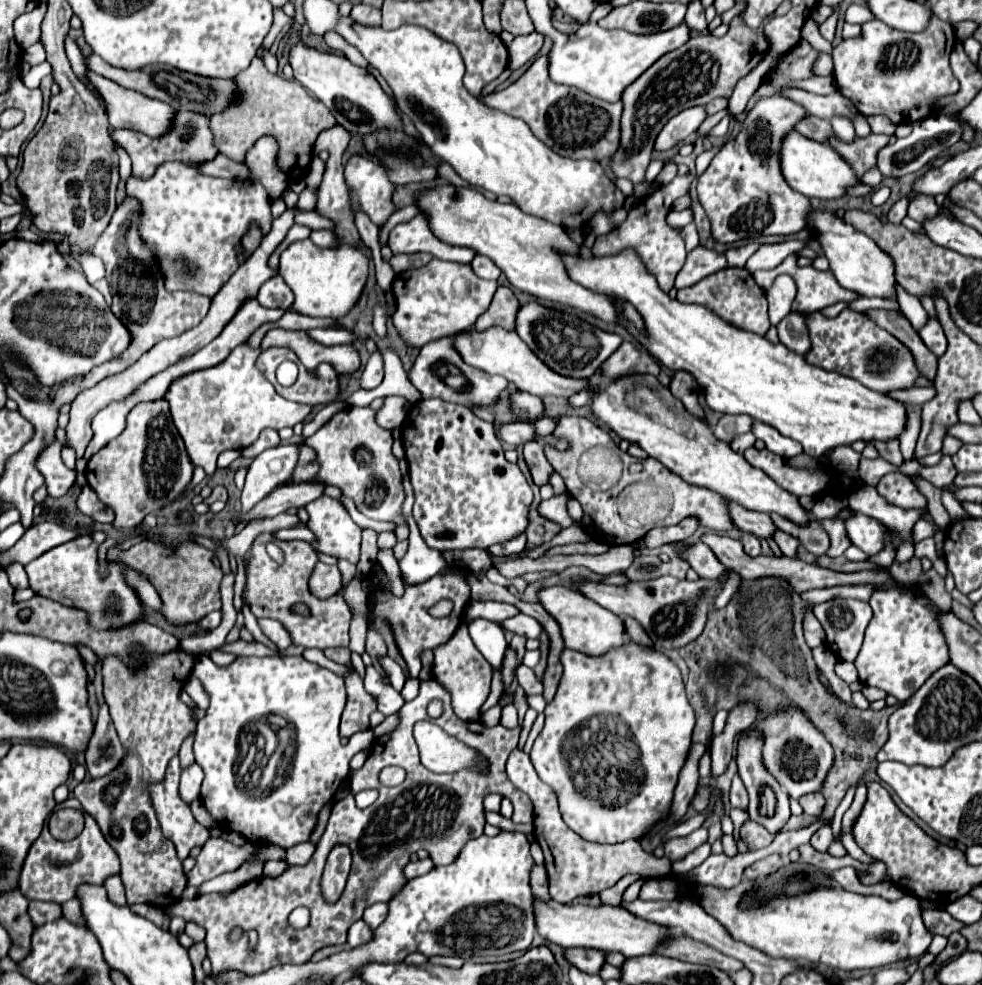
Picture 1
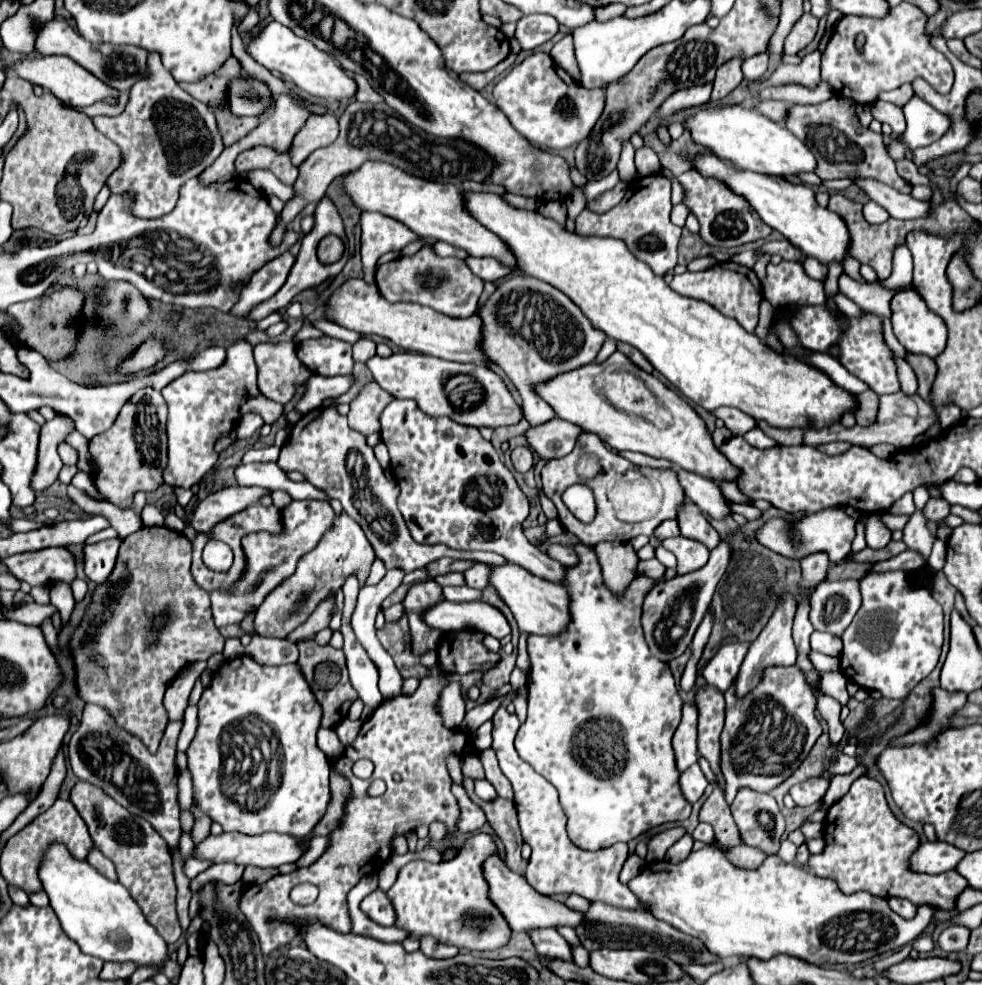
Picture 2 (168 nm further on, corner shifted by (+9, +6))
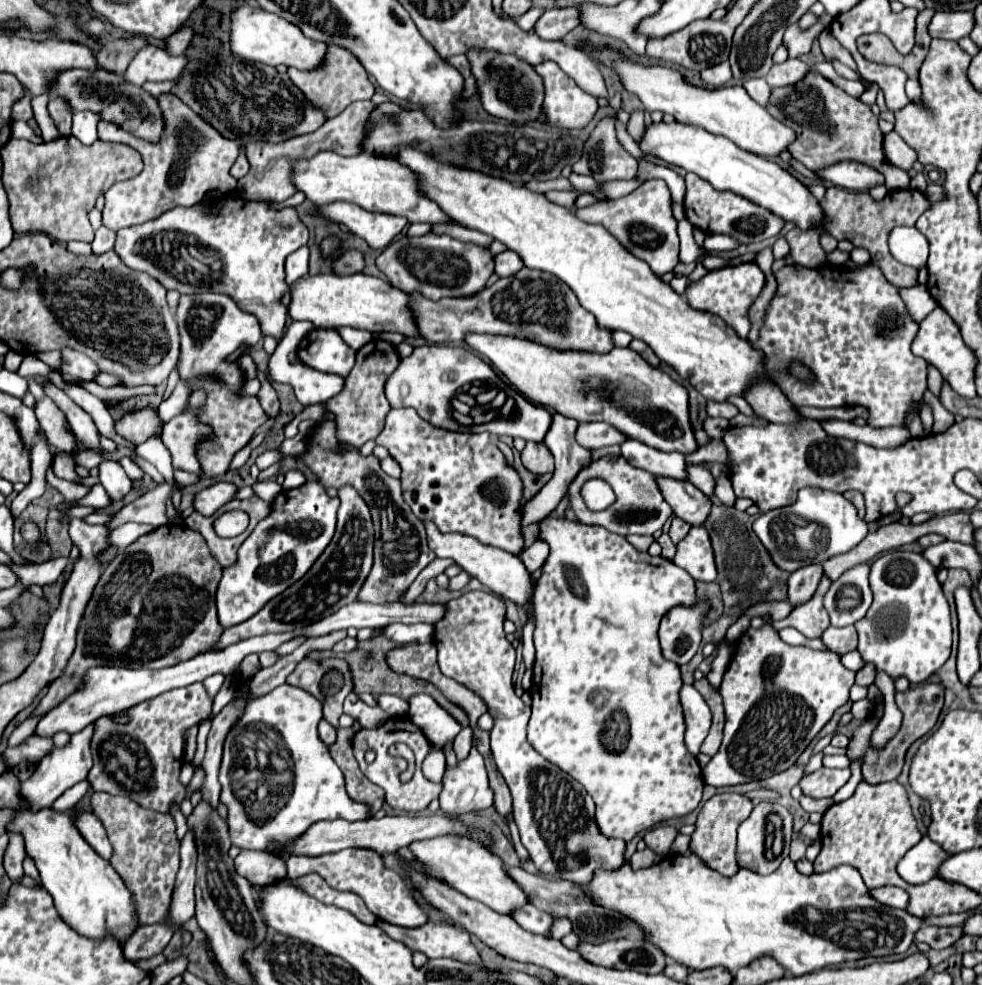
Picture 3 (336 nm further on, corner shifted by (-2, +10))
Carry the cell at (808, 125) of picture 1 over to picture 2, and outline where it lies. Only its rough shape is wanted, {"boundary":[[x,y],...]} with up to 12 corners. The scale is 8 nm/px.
{"boundary":[[757,102],[767,118],[785,124],[787,104],[775,102]]}

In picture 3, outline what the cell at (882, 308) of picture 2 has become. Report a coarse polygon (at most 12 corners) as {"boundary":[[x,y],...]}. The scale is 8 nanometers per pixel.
{"boundary":[[922,284],[900,288],[910,316],[924,320],[938,306]]}

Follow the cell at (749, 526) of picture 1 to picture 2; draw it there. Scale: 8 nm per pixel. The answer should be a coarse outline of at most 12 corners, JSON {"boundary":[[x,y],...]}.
{"boundary":[[677,470],[685,496],[715,520],[733,514],[717,482]]}

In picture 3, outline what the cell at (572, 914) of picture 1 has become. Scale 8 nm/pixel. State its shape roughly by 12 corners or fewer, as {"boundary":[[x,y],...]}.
{"boundary":[[468,838],[412,842],[428,876],[500,914],[528,904],[504,862]]}

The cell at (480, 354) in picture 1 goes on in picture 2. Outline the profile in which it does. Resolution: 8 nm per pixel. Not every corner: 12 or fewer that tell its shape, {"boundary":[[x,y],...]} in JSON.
{"boundary":[[347,280],[329,318],[403,350],[485,368],[481,316],[389,304]]}

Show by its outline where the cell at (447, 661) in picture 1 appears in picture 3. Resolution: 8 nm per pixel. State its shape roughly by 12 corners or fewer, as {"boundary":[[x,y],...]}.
{"boundary":[[428,694],[409,701],[408,718],[442,748],[460,724]]}

